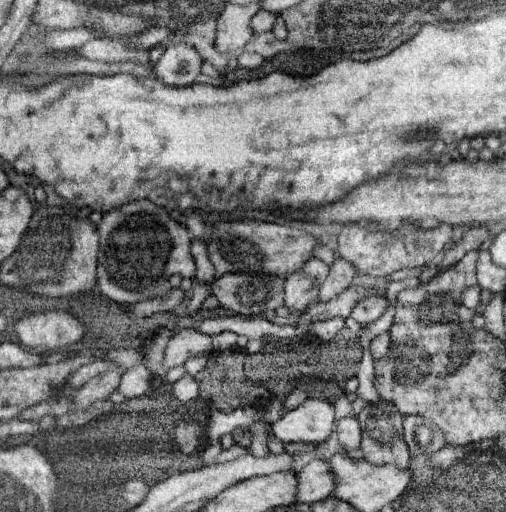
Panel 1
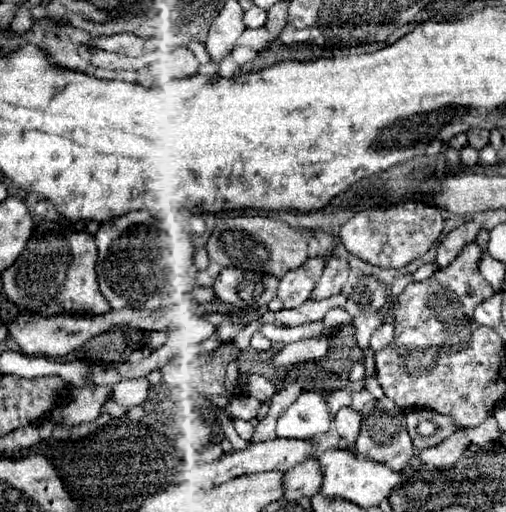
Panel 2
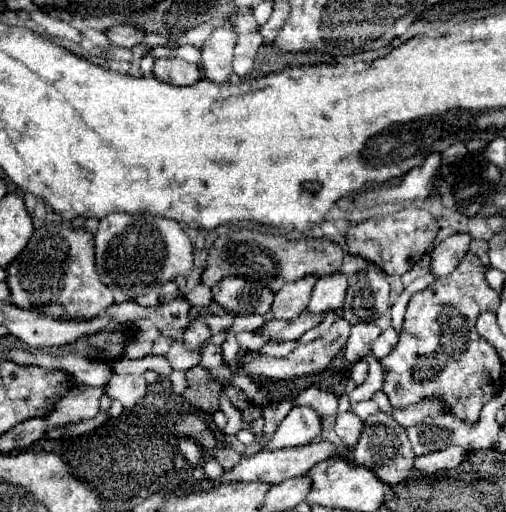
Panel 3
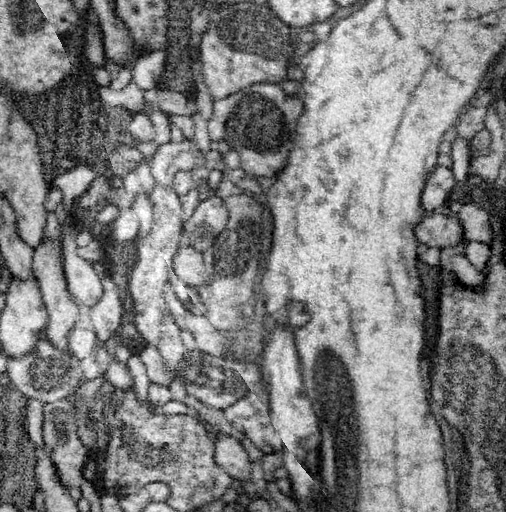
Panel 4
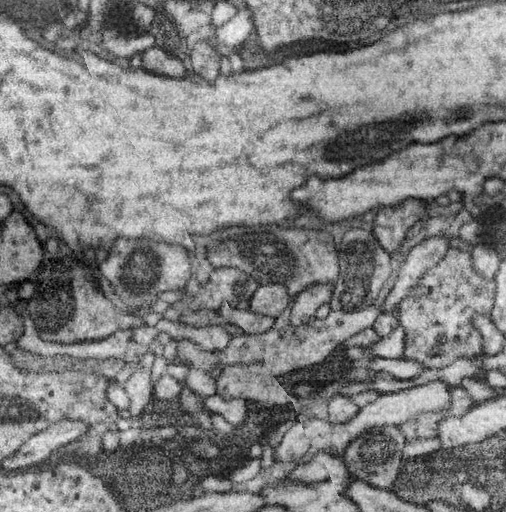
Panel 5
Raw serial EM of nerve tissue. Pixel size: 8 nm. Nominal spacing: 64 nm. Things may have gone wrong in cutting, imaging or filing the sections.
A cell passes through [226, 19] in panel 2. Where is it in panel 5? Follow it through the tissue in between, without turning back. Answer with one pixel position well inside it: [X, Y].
[206, 61]

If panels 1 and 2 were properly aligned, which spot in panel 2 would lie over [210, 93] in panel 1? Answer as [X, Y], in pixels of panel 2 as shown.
[210, 86]

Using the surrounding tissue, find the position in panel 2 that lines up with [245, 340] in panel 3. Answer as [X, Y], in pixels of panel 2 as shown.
[245, 333]

